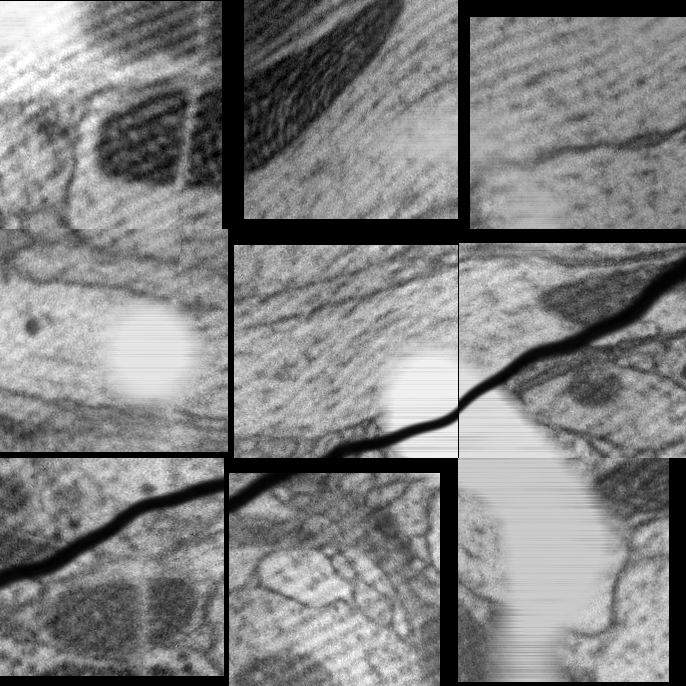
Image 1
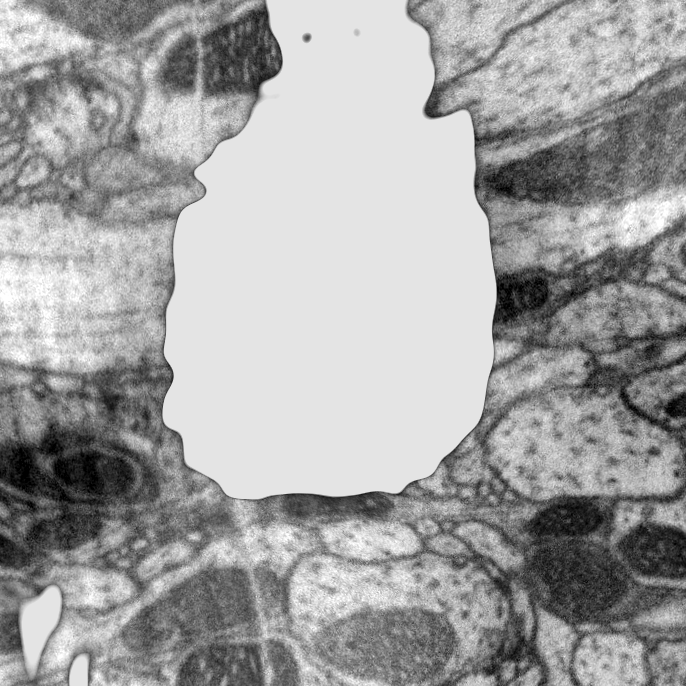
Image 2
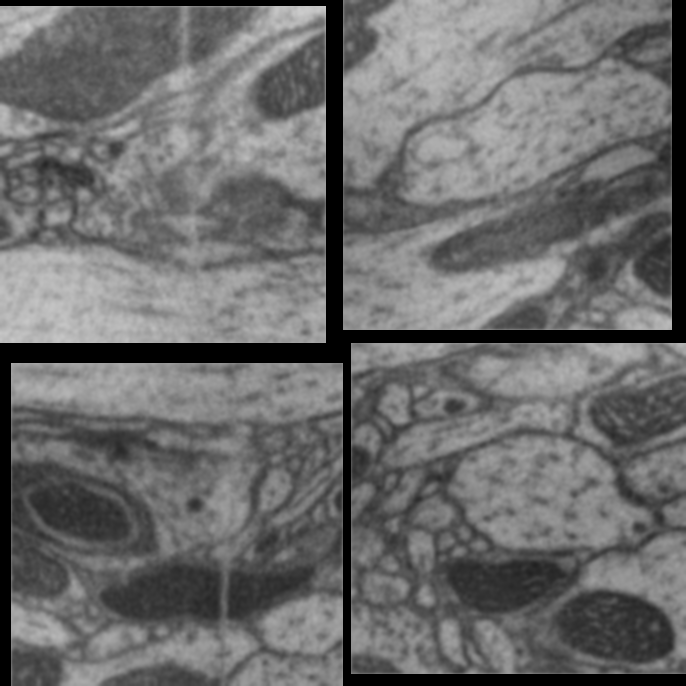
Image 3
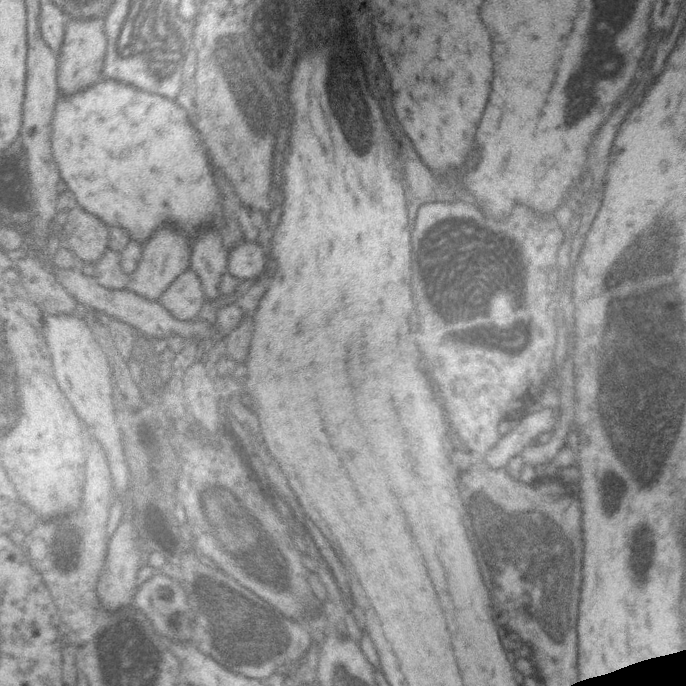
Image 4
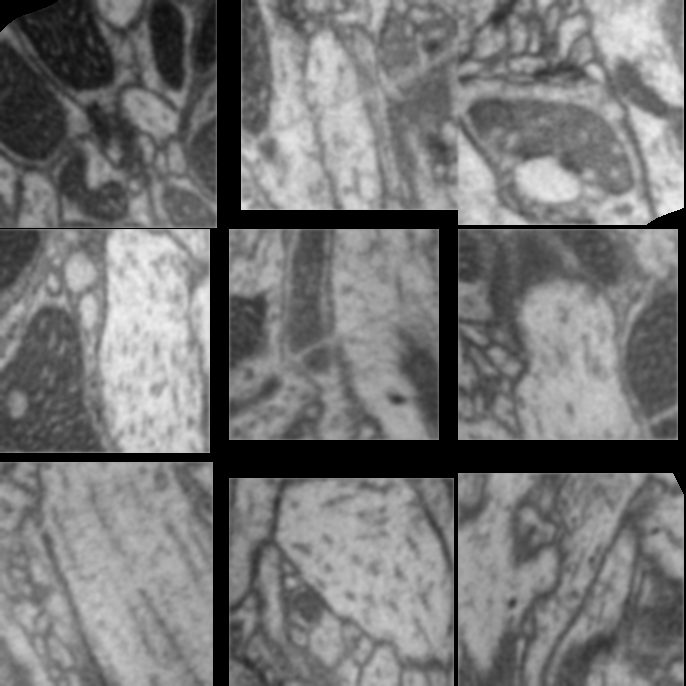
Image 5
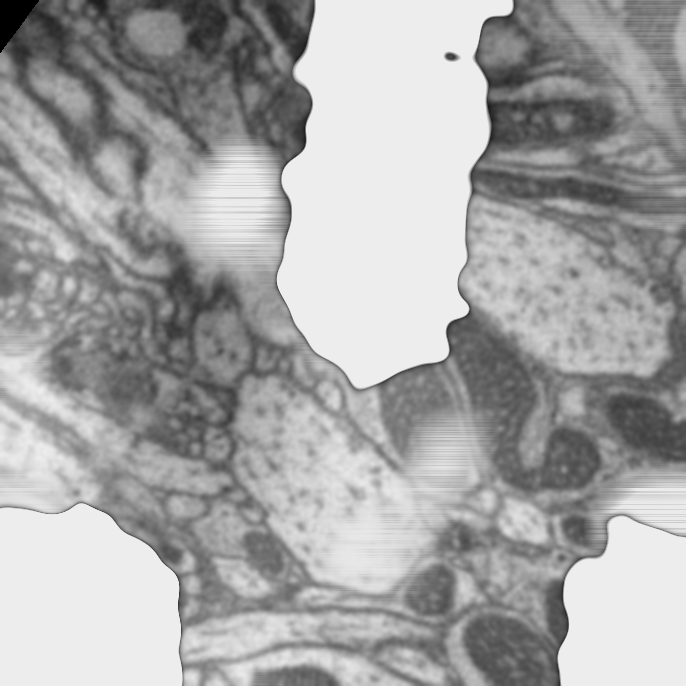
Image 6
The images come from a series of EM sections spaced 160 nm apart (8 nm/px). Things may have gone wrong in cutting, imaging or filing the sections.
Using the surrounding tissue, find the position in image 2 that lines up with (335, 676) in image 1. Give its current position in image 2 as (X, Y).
(448, 624)

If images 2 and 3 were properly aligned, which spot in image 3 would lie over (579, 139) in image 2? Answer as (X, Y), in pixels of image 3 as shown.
(550, 197)

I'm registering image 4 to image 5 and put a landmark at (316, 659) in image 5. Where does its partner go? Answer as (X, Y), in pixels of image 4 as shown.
(79, 275)

